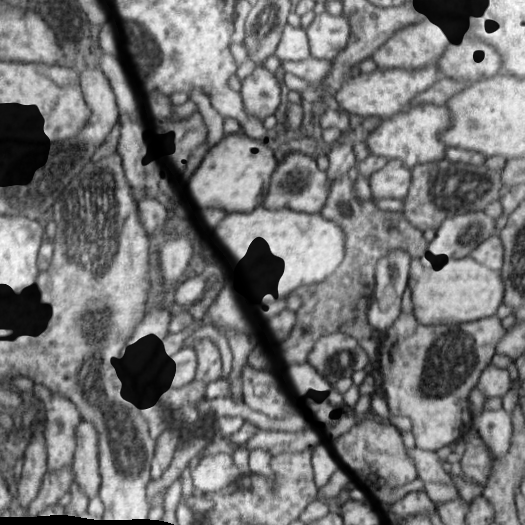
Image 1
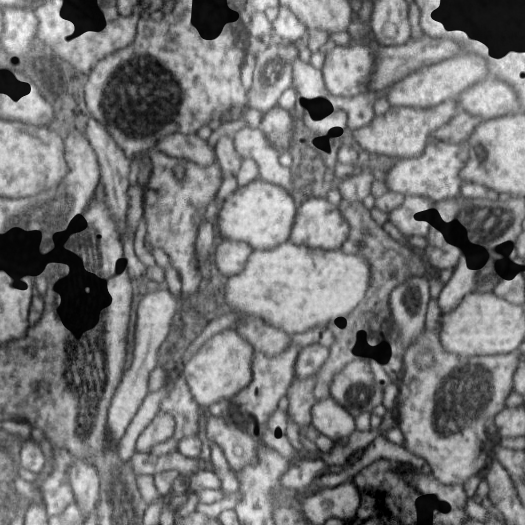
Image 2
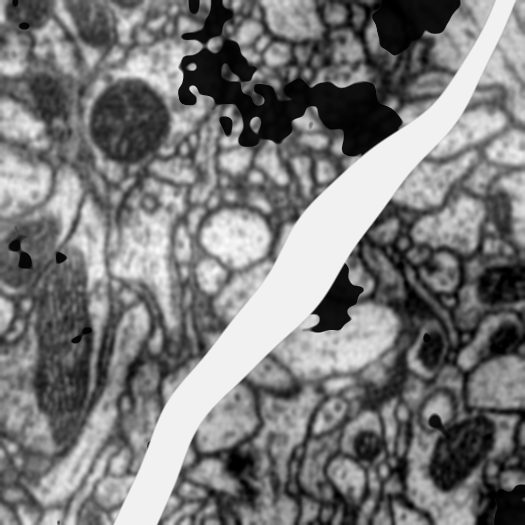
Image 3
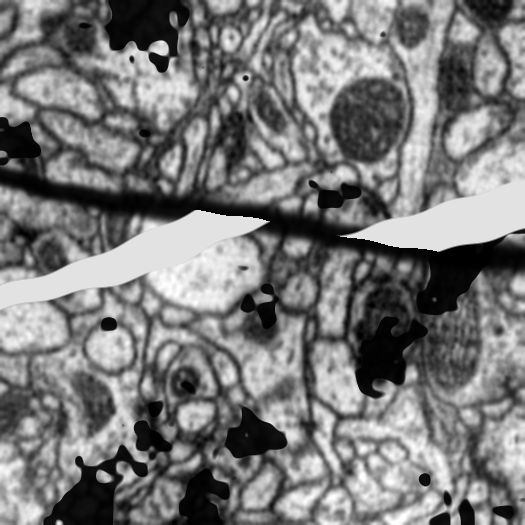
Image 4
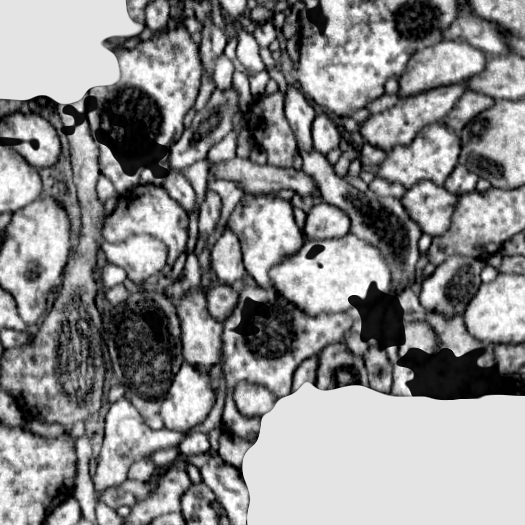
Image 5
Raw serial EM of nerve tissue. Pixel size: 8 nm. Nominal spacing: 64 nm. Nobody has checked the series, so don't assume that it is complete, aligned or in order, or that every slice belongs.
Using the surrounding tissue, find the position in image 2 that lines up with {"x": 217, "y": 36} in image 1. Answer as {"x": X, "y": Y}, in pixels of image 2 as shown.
{"x": 232, "y": 74}

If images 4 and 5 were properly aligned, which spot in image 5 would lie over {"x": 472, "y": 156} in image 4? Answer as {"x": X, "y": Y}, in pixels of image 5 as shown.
{"x": 24, "y": 159}

